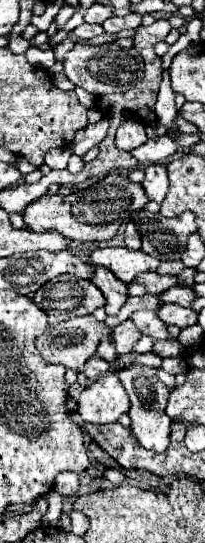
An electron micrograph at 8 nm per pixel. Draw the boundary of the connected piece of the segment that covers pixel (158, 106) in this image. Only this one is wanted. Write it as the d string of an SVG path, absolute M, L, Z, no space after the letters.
M169 69L164 70L162 74L162 81L155 104L155 112L158 121L167 128L167 134L173 140L177 140L181 133L174 129L174 120L178 115L178 111L175 105L175 93L171 88Z

